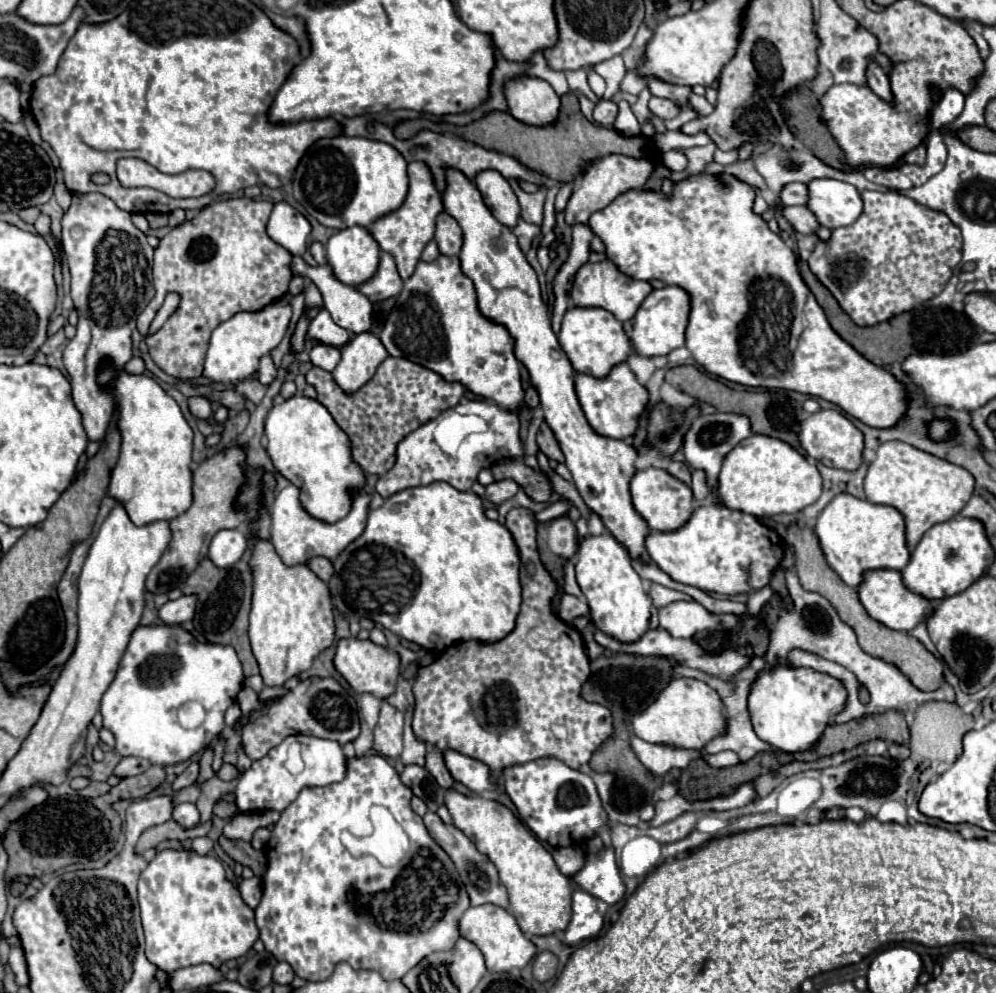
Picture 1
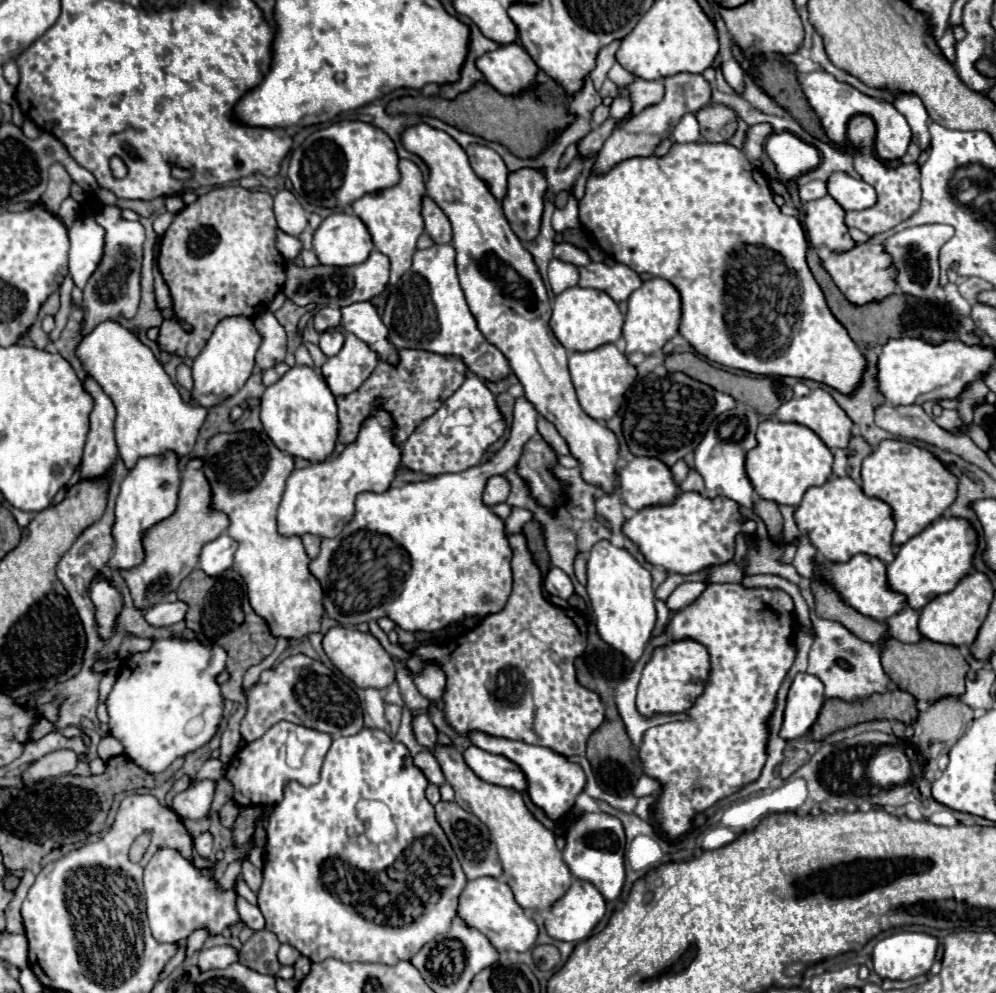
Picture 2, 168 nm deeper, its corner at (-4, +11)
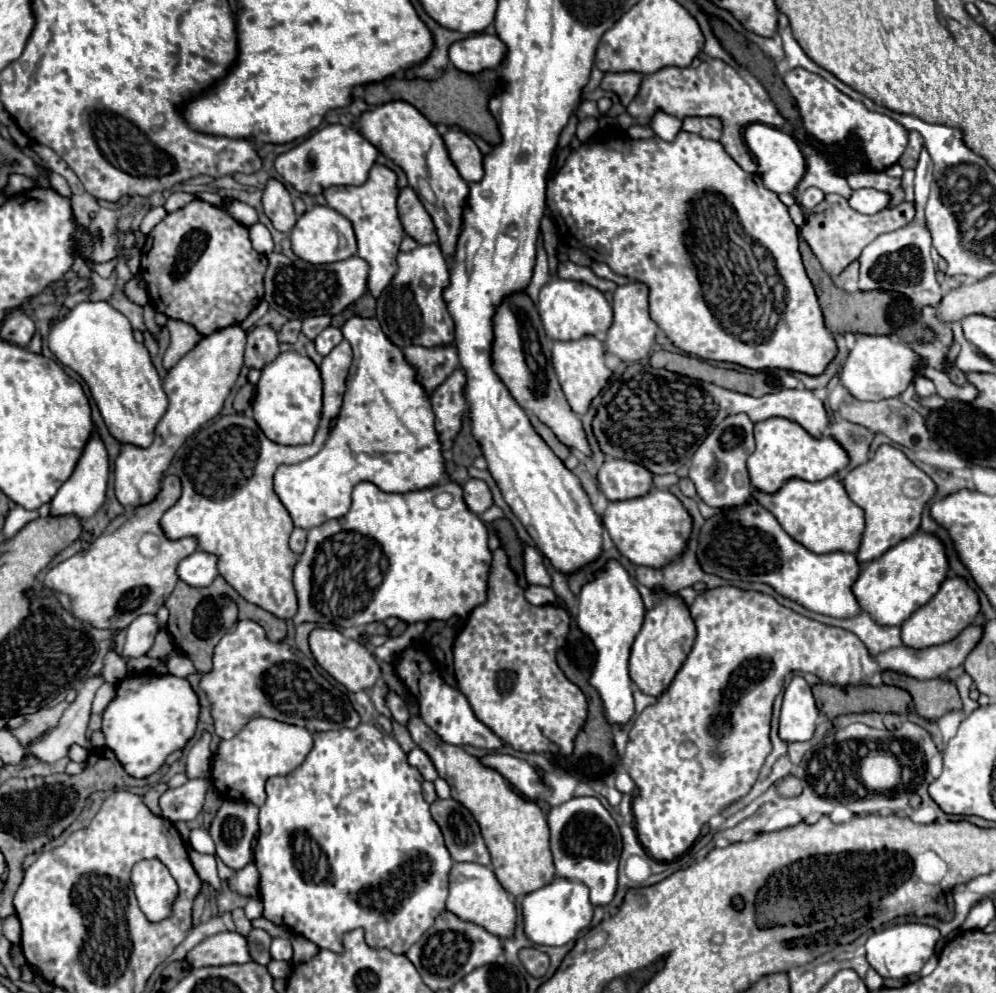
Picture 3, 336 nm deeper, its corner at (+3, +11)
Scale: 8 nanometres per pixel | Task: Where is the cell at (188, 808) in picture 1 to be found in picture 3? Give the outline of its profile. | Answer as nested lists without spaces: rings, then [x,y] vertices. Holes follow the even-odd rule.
[[[187,780],[183,786],[173,788],[173,790],[165,790],[161,794],[159,806],[161,806],[161,816],[177,822],[189,822],[193,820],[205,802],[205,792],[209,788],[209,780]]]

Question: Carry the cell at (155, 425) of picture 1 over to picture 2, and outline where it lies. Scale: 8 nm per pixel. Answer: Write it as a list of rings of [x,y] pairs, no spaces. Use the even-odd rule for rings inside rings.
[[[108,320],[80,340],[78,356],[86,372],[116,406],[116,442],[120,458],[128,470],[132,470],[142,456],[166,456],[168,452],[174,452],[182,458],[194,448],[198,430],[208,416],[208,408],[186,404],[152,350],[130,330]]]

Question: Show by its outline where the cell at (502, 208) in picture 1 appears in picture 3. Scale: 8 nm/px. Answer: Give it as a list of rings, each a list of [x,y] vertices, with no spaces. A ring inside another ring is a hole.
[[[449,128],[443,134],[443,140],[445,140],[449,158],[451,158],[453,166],[457,168],[459,176],[465,182],[481,180],[481,176],[483,176],[483,168],[481,168],[483,154],[475,146],[475,142],[459,128]]]

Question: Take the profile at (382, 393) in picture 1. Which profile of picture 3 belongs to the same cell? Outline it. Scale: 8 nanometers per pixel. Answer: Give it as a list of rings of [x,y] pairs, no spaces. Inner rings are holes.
[[[453,344],[433,348],[407,346],[403,352],[405,358],[417,368],[417,380],[421,380],[427,394],[431,394],[433,388],[437,388],[437,384],[441,384],[441,380],[445,380],[445,376],[449,376],[449,372],[453,372],[459,364],[457,348],[453,348]]]

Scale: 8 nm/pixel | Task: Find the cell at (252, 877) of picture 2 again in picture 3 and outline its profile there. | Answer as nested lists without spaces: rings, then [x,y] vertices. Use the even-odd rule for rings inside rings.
[[[225,800],[211,822],[209,834],[215,842],[217,856],[233,870],[241,870],[251,862],[251,842],[259,832],[255,804]]]

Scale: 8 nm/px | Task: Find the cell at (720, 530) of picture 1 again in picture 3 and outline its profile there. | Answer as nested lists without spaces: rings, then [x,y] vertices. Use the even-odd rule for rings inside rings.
[[[651,488],[645,496],[609,502],[603,512],[603,526],[609,532],[617,550],[633,564],[663,568],[675,556],[685,552],[691,532],[691,516],[669,490]]]

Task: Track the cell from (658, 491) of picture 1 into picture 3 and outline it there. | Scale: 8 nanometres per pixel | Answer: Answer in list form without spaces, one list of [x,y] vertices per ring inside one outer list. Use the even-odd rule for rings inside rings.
[[[615,458],[603,462],[597,480],[609,500],[629,500],[641,496],[641,492],[649,492],[651,488],[651,472],[647,468]]]

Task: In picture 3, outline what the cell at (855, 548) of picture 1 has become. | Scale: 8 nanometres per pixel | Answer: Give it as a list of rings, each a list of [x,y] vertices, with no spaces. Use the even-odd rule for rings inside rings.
[[[789,478],[773,494],[753,490],[751,496],[777,518],[781,528],[793,540],[797,540],[811,552],[817,552],[817,554],[835,552],[835,550],[857,552],[857,544],[861,544],[861,532],[865,526],[863,512],[849,500],[843,484],[835,478],[825,478],[819,482]]]

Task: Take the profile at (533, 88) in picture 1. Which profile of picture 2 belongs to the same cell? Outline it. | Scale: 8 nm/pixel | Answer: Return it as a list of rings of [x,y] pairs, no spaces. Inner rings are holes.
[[[518,44],[500,46],[498,50],[484,54],[476,66],[486,82],[504,96],[518,96],[536,86],[538,66]]]

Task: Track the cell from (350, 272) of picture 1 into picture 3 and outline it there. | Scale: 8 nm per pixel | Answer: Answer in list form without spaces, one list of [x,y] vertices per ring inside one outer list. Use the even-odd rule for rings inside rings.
[[[317,204],[311,210],[307,210],[305,214],[301,214],[297,218],[289,238],[291,238],[291,248],[293,248],[295,256],[299,256],[301,260],[305,260],[309,264],[339,262],[339,260],[345,260],[357,252],[353,226],[349,224],[349,220],[345,220],[345,216],[341,216],[339,212],[335,212],[329,206]]]

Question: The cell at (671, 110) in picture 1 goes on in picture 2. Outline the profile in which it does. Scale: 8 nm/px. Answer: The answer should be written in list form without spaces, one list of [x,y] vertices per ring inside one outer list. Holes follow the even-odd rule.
[[[636,78],[636,82],[628,84],[628,90],[630,90],[630,100],[634,104],[634,114],[640,114],[644,108],[658,104],[664,98],[662,80]]]

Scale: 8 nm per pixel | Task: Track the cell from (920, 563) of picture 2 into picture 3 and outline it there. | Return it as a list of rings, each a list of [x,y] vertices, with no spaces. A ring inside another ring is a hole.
[[[917,532],[905,538],[901,544],[889,548],[881,558],[865,564],[855,578],[851,592],[863,612],[871,616],[879,626],[899,626],[905,622],[921,604],[927,604],[933,598],[933,592],[945,580],[949,562],[939,538]]]

